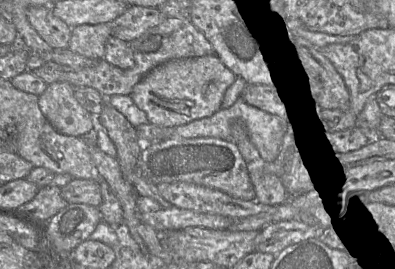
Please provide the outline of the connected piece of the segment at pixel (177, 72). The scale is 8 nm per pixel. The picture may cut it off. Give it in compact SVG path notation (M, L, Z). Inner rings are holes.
M214 55L169 60L148 72L130 93L135 105L145 112L148 122L175 127L209 117L218 111L226 90L236 76Z

